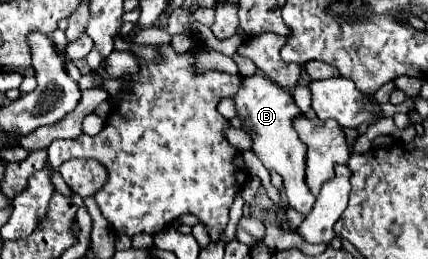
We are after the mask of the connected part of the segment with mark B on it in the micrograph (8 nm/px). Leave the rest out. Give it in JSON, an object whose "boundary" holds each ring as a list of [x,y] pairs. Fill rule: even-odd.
{"boundary":[[[251,75],[241,79],[241,87],[233,97],[237,117],[243,121],[243,131],[247,131],[253,139],[251,151],[259,157],[259,161],[267,167],[267,171],[275,171],[285,181],[285,195],[289,199],[289,205],[295,207],[299,213],[307,215],[315,203],[313,193],[309,191],[305,183],[305,155],[307,145],[301,143],[293,129],[293,121],[303,115],[299,107],[295,105],[289,91],[275,85],[271,79],[263,75]]]}

